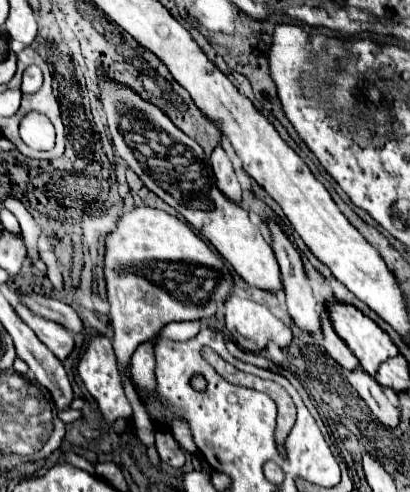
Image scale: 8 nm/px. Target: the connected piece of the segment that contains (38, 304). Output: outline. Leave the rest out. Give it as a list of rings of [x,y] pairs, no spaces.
[[[21,291],[19,295],[19,301],[33,313],[45,317],[45,319],[51,319],[63,327],[67,327],[67,331],[71,333],[79,333],[81,331],[81,319],[77,317],[75,309],[57,301],[57,299],[51,299],[51,297],[45,297],[45,295],[35,295],[35,293],[25,293]]]

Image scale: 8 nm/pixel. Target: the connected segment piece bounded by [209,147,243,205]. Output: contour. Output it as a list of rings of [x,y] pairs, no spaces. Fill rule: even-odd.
[[[217,147],[211,155],[211,167],[213,167],[213,175],[215,175],[215,181],[217,181],[217,189],[231,201],[231,203],[241,203],[241,185],[235,177],[235,171],[233,171],[233,165],[227,157],[227,153],[223,151],[223,147]]]

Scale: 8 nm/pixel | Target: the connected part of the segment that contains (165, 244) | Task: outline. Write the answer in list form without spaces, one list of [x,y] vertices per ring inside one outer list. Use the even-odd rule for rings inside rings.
[[[145,205],[133,211],[123,211],[115,229],[107,235],[103,273],[107,283],[107,299],[111,305],[109,317],[115,329],[113,347],[119,363],[127,363],[129,355],[141,343],[155,337],[171,321],[195,321],[213,317],[217,305],[225,301],[225,295],[229,295],[233,285],[231,273],[223,269],[223,259],[215,255],[183,221]]]

